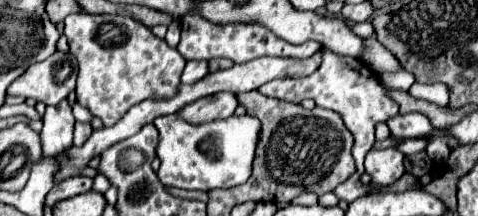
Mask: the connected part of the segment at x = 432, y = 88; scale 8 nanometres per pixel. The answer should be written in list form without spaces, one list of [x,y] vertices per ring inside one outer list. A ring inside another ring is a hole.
[[[415,83],[415,85],[411,85],[409,93],[417,99],[425,99],[425,101],[437,103],[441,107],[445,107],[449,103],[449,89],[443,83],[429,83],[429,85]]]

